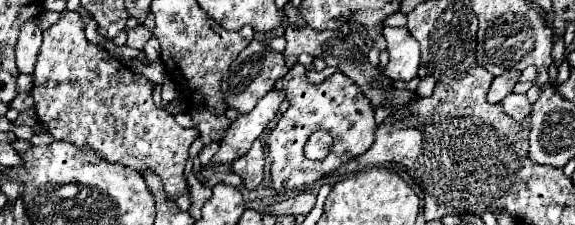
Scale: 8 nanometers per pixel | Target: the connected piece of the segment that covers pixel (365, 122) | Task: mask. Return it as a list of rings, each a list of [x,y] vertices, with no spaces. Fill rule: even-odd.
[[[296,64],[294,68],[288,70],[288,74],[282,80],[278,80],[274,88],[284,90],[286,100],[290,102],[288,110],[282,114],[276,128],[270,130],[266,138],[268,152],[272,158],[272,188],[274,190],[280,192],[282,188],[284,190],[304,188],[320,180],[320,176],[338,170],[344,162],[350,162],[358,154],[366,152],[370,144],[374,142],[374,132],[376,132],[374,108],[370,100],[364,96],[364,92],[346,74],[336,72],[330,78],[326,78],[322,84],[312,84],[306,78],[306,66]],[[316,130],[326,130],[334,138],[334,146],[330,154],[320,162],[308,160],[302,152],[306,140]]]

